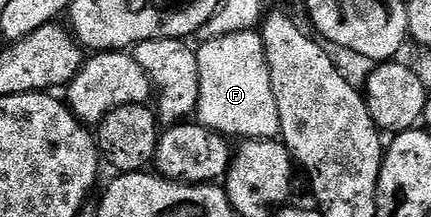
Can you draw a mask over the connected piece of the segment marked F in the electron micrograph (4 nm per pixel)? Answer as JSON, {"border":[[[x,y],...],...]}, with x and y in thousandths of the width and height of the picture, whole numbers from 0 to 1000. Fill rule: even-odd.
{"border":[[[566,138],[469,198],[457,230],[462,461],[452,530],[459,576],[531,636],[640,641],[652,608],[647,507],[629,406],[615,207],[599,143]]]}

